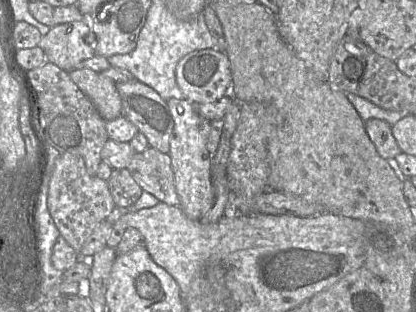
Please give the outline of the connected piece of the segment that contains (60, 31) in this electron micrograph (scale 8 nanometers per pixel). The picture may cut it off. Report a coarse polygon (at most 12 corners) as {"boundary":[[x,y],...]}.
{"boundary":[[88,19],[54,25],[38,46],[70,72],[96,55]]}

